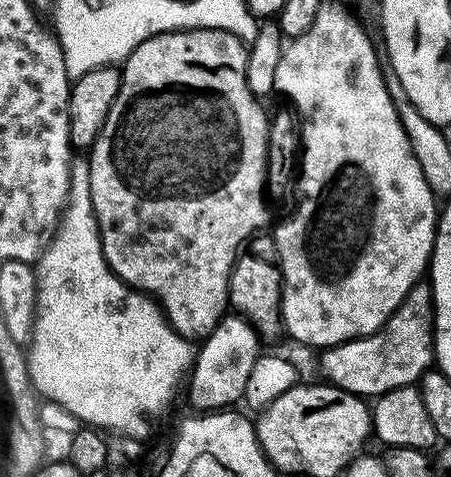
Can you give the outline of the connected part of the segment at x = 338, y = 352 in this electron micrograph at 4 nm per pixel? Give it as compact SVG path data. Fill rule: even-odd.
M420 283L414 285L409 291L409 295L404 301L396 307L394 311L391 312L391 318L387 320L378 331L371 333L368 337L359 337L356 341L343 341L339 345L333 345L322 350L323 358L319 361L319 369L324 373L326 380L330 384L337 386L338 389L344 389L350 393L355 394L356 397L361 397L364 399L378 399L383 396L383 394L393 391L394 389L400 389L406 385L415 385L416 382L422 378L423 374L428 372L433 365L433 302L431 299L431 287L430 284Z

